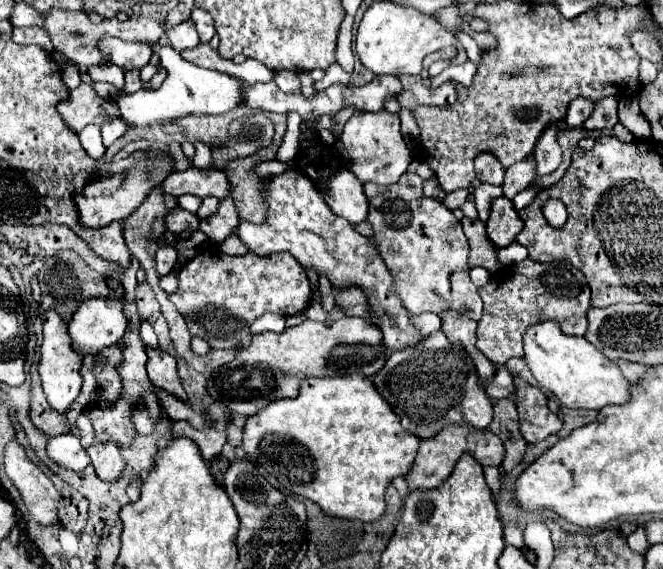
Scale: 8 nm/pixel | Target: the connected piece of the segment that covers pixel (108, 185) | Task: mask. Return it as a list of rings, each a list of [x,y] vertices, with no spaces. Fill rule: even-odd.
[[[145,160],[145,164],[137,162],[133,166],[133,172],[129,172],[129,176],[115,176],[113,180],[101,180],[101,182],[89,182],[83,192],[75,194],[75,206],[77,206],[77,214],[79,214],[79,222],[83,228],[103,228],[107,224],[111,224],[113,220],[123,220],[129,212],[133,212],[133,208],[137,208],[137,204],[141,204],[141,200],[145,200],[145,192],[149,192],[149,180],[145,180],[145,172],[153,172],[147,170],[151,168],[149,160]]]

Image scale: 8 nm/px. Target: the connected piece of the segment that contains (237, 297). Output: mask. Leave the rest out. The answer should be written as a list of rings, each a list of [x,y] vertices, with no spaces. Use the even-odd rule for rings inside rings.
[[[203,248],[179,270],[179,292],[169,300],[185,318],[191,336],[203,338],[211,348],[241,348],[249,340],[251,324],[265,312],[295,316],[311,304],[311,288],[305,270],[283,252],[273,256],[227,256],[219,248]]]

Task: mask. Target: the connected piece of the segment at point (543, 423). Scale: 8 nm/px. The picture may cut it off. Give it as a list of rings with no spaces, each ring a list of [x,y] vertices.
[[[515,378],[515,394],[517,394],[517,412],[519,412],[519,432],[525,442],[541,442],[549,434],[561,430],[561,420],[547,408],[547,396],[531,386],[529,382]]]

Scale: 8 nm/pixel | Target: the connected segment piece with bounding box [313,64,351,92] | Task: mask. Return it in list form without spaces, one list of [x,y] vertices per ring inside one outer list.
[[[331,64],[331,66],[325,70],[325,78],[319,80],[319,82],[315,82],[313,88],[315,88],[317,92],[323,92],[323,90],[329,88],[331,84],[345,84],[345,86],[347,86],[349,82],[351,82],[351,74],[341,72],[341,66],[339,66],[339,64]]]

